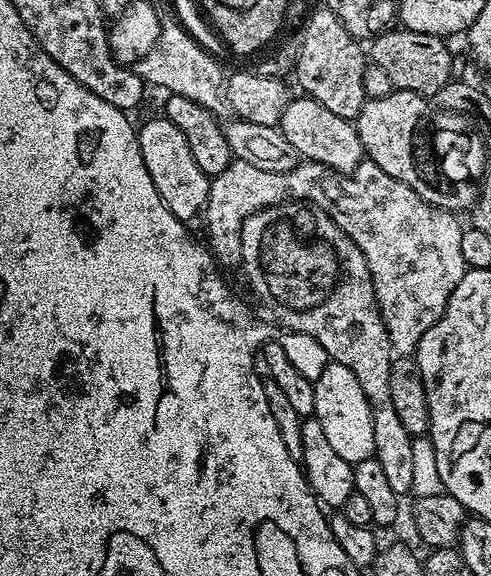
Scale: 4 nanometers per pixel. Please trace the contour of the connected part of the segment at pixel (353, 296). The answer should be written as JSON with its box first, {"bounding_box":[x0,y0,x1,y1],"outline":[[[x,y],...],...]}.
{"bounding_box":[241,201,413,495],"outline":[[[284,201],[281,205],[272,205],[263,211],[255,211],[246,219],[241,228],[241,265],[244,268],[257,269],[257,273],[261,276],[261,281],[265,284],[265,289],[290,313],[289,325],[293,329],[298,329],[301,333],[306,333],[313,341],[321,344],[321,349],[326,353],[329,361],[338,361],[344,367],[349,367],[351,372],[357,379],[363,389],[363,394],[367,397],[367,403],[370,404],[371,419],[374,421],[375,449],[373,456],[376,457],[379,464],[383,467],[383,475],[387,479],[387,484],[391,486],[391,491],[395,491],[399,495],[408,494],[412,490],[413,484],[413,446],[412,435],[407,431],[407,427],[403,427],[403,422],[399,419],[399,414],[395,411],[395,406],[391,404],[391,363],[394,359],[393,345],[389,342],[387,335],[387,327],[381,322],[381,312],[379,311],[379,303],[375,299],[375,287],[371,279],[371,271],[367,267],[367,259],[363,259],[363,251],[359,251],[359,247],[355,247],[355,243],[347,234],[339,228],[333,220],[324,213],[322,209],[303,201]]]}

